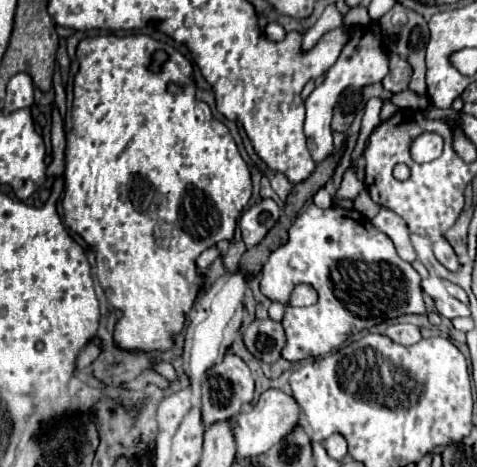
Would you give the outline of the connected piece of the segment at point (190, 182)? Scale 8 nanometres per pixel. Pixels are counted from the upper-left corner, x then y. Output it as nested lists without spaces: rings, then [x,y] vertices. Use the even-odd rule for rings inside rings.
[[[131,34],[131,36],[93,36],[85,38],[77,48],[77,60],[79,60],[79,72],[75,76],[75,88],[73,88],[73,130],[67,138],[67,152],[65,152],[65,196],[63,196],[63,212],[65,212],[65,224],[77,232],[97,254],[97,278],[101,288],[105,290],[105,296],[113,308],[121,312],[121,318],[115,326],[115,342],[125,350],[169,350],[173,346],[173,338],[183,330],[185,318],[203,286],[203,278],[197,272],[195,258],[215,246],[221,240],[233,240],[237,218],[247,206],[251,198],[251,172],[247,162],[241,158],[237,144],[233,136],[229,134],[227,126],[219,120],[213,120],[213,114],[209,106],[195,98],[195,82],[191,76],[191,62],[171,48],[169,44],[161,44],[145,34]],[[157,50],[165,50],[169,54],[169,60],[161,66],[159,72],[151,70],[153,54]],[[175,82],[183,88],[179,94],[171,94],[167,90],[167,84]]]

